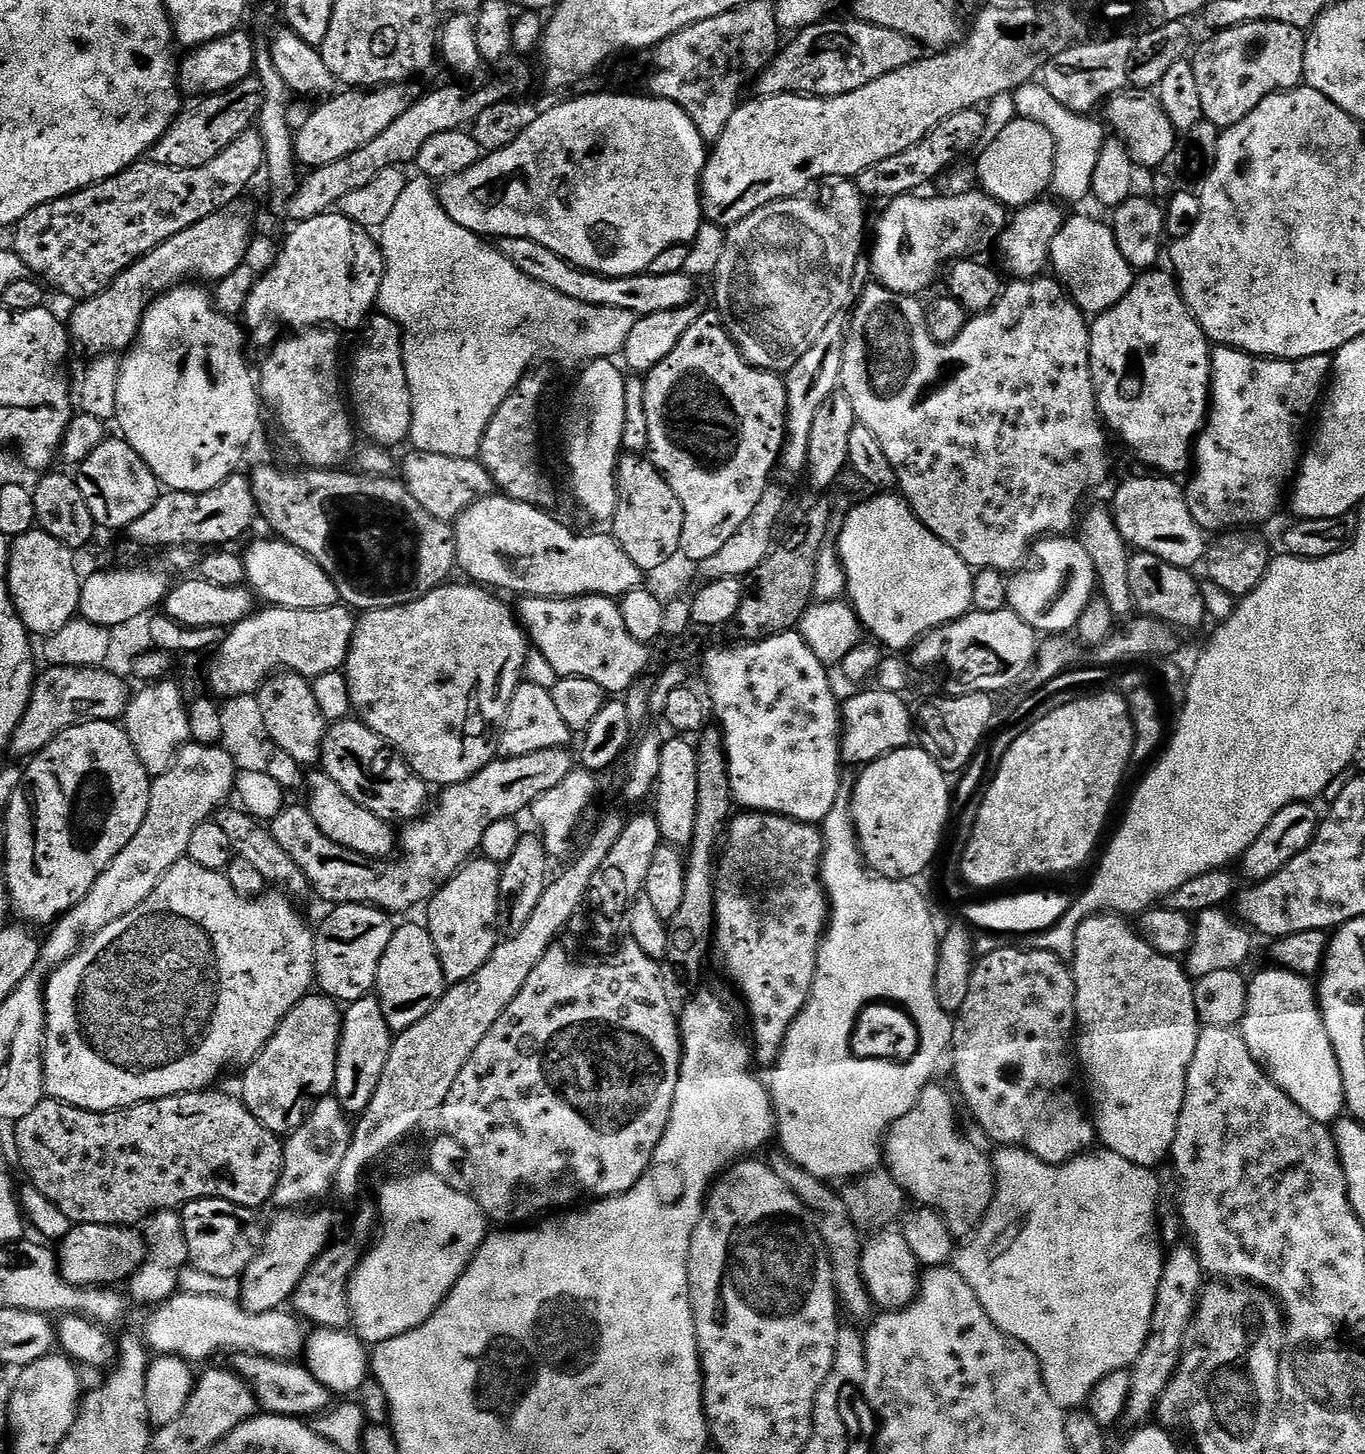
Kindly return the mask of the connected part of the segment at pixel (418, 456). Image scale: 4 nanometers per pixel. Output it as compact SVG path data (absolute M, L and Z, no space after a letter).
M416 452L411 455L404 460L402 482L408 487L410 494L414 494L414 502L418 502L418 506L422 506L422 510L429 512L436 520L455 521L474 502L493 495L492 479L479 459L467 460L433 452Z

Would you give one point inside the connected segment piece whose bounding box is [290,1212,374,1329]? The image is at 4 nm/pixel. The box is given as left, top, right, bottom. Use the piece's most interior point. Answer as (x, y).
(322, 1297)

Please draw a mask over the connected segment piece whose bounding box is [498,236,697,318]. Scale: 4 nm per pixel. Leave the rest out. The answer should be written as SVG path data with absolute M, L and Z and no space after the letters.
M501 236L498 247L502 258L506 258L506 262L512 263L517 270L522 270L522 274L586 306L630 310L633 316L639 318L658 314L662 310L678 310L682 306L693 303L695 297L692 295L696 292L697 281L685 271L657 276L647 271L640 272L637 276L600 276L597 272L587 272L585 268L566 262L558 254L554 254L554 250L546 250L546 246L541 246L539 242L530 242L530 238Z

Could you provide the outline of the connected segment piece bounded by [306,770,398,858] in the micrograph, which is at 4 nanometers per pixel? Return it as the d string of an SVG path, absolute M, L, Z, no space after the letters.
M324 771L313 772L316 773L312 777L308 776L306 780L306 807L314 818L318 830L322 830L322 834L326 834L330 842L338 842L338 846L346 850L354 850L363 856L391 857L398 844L397 833L392 833L393 825L378 818L378 814L370 814L370 810L358 806L354 798L346 798L346 794L342 794L342 786L338 786L338 782L334 782L334 778L327 776Z

